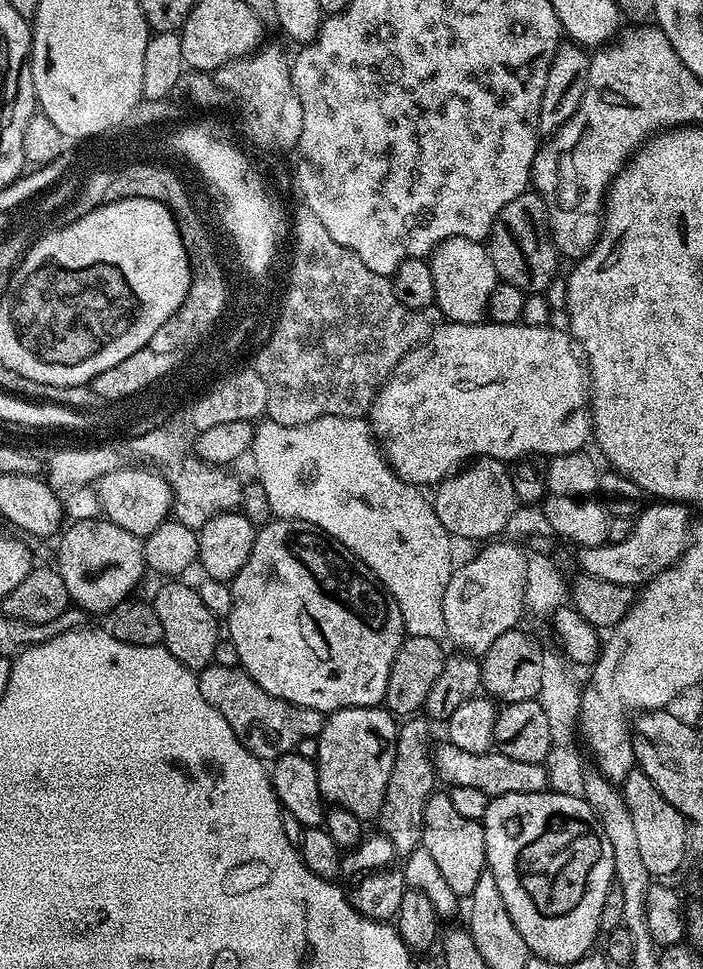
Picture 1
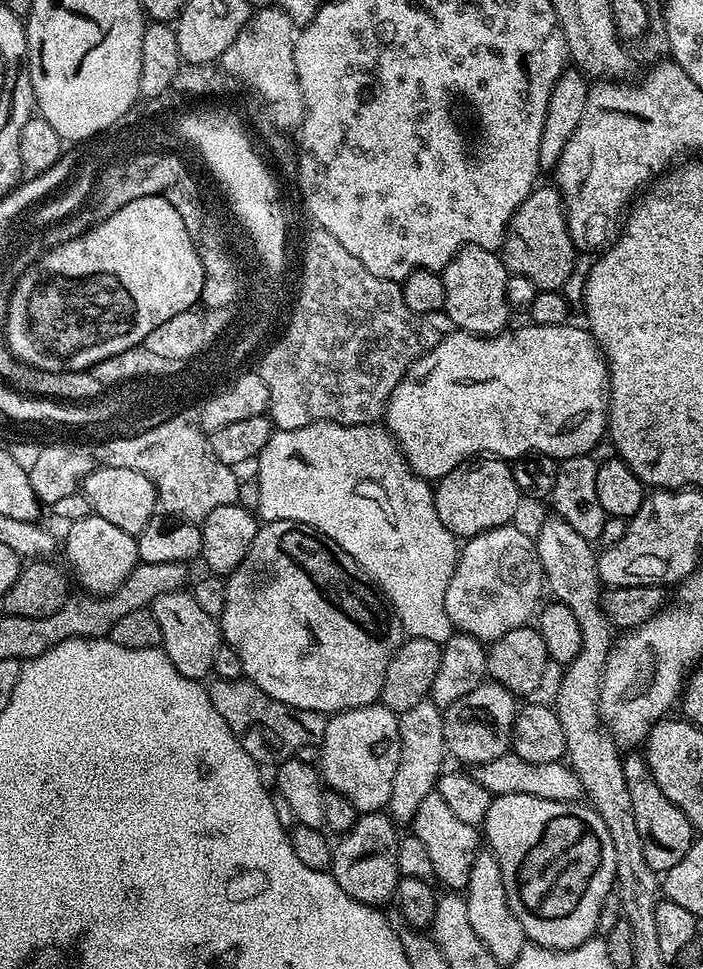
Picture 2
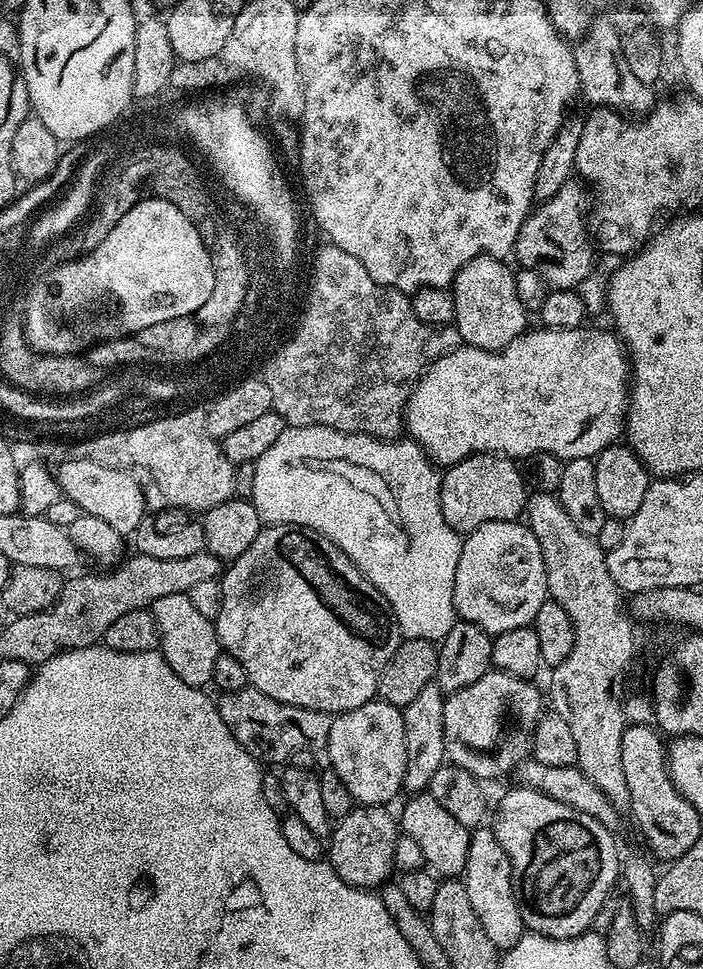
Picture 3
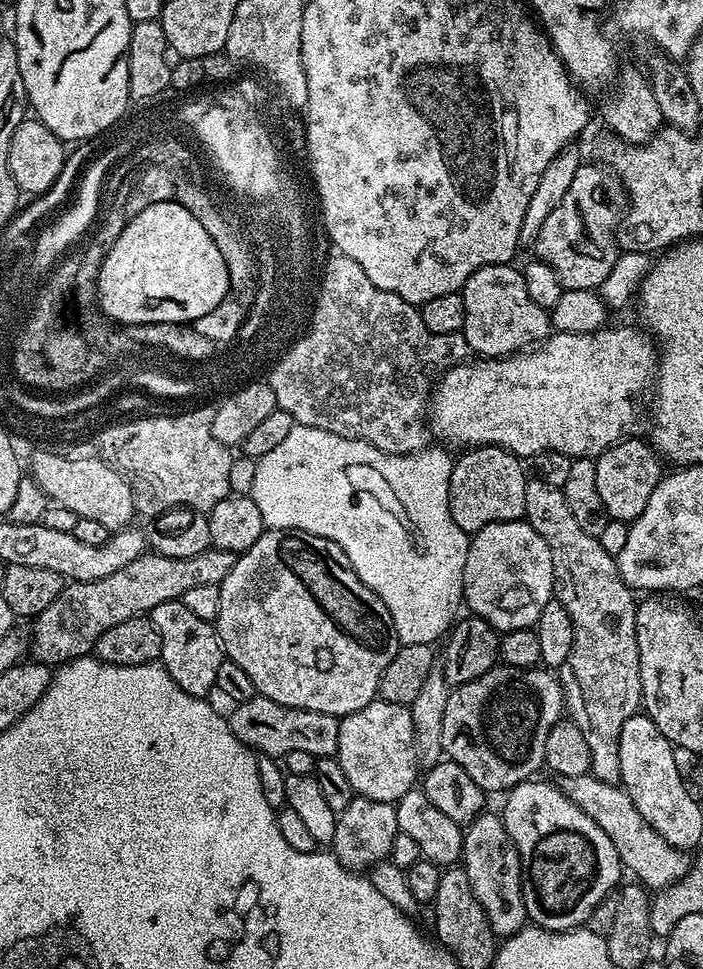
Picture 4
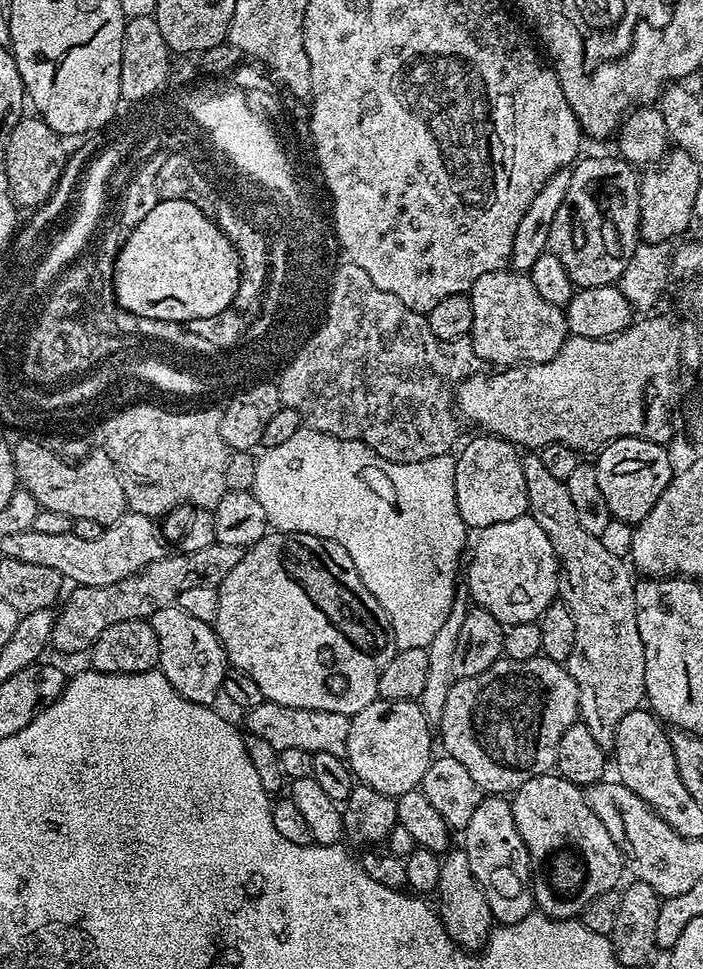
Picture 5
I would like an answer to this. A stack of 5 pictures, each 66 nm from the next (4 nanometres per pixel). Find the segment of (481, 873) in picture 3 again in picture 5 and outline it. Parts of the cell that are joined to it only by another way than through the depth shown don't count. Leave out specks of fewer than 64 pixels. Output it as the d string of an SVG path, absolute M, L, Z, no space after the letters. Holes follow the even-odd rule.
M496 794L485 795L469 824L462 829L462 835L462 847L466 858L470 858L470 870L474 870L474 878L478 878L482 894L486 894L493 921L497 925L517 924L522 918L533 915L532 863L526 842L522 842L522 834L518 834L511 803Z

